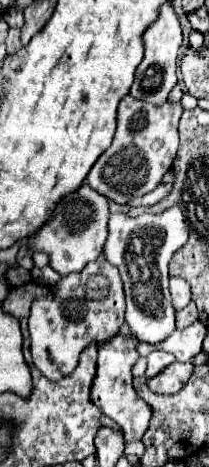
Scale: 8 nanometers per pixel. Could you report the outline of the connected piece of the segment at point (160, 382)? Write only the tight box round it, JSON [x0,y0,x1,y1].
[147,363,193,395]

